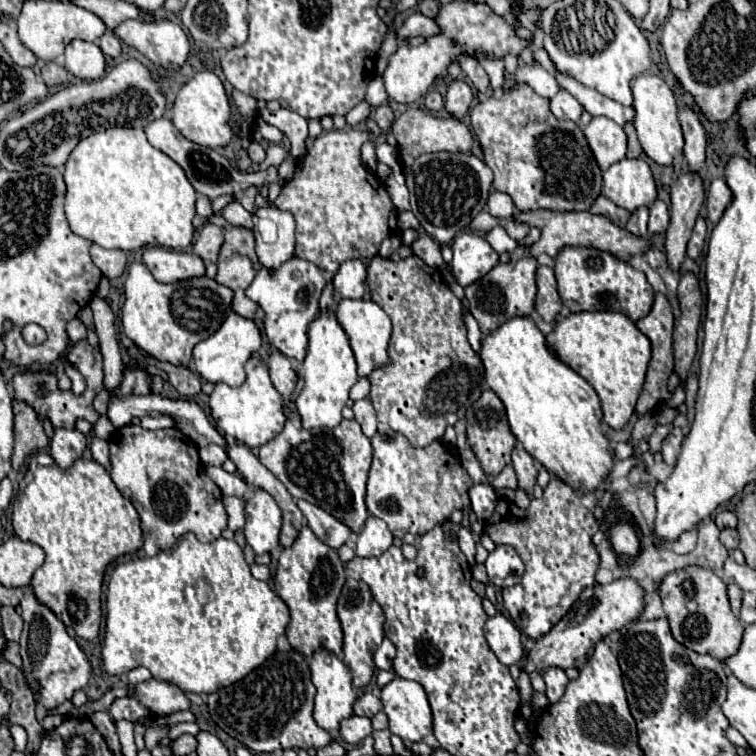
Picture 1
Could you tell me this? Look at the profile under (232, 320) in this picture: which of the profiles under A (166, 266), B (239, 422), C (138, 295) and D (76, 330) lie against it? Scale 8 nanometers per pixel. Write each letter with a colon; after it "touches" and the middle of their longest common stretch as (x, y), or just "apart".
A: apart
B: touches (243, 381)
C: touches (208, 336)
D: apart

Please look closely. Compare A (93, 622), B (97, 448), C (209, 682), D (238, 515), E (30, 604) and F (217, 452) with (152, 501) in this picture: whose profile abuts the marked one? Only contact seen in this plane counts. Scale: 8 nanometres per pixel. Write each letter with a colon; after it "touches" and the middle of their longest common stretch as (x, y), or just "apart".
A: touches (133, 506)
B: touches (109, 456)
C: touches (179, 540)
D: touches (225, 511)
E: apart
F: touches (200, 458)

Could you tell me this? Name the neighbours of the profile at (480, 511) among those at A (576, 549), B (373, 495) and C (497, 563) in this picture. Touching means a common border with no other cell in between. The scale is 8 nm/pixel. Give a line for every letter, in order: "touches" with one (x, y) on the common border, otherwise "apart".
A: touches (494, 510)
B: touches (468, 494)
C: apart

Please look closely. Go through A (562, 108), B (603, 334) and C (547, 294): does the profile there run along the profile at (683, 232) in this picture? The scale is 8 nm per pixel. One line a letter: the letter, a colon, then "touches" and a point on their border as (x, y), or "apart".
A: apart
B: apart
C: apart

